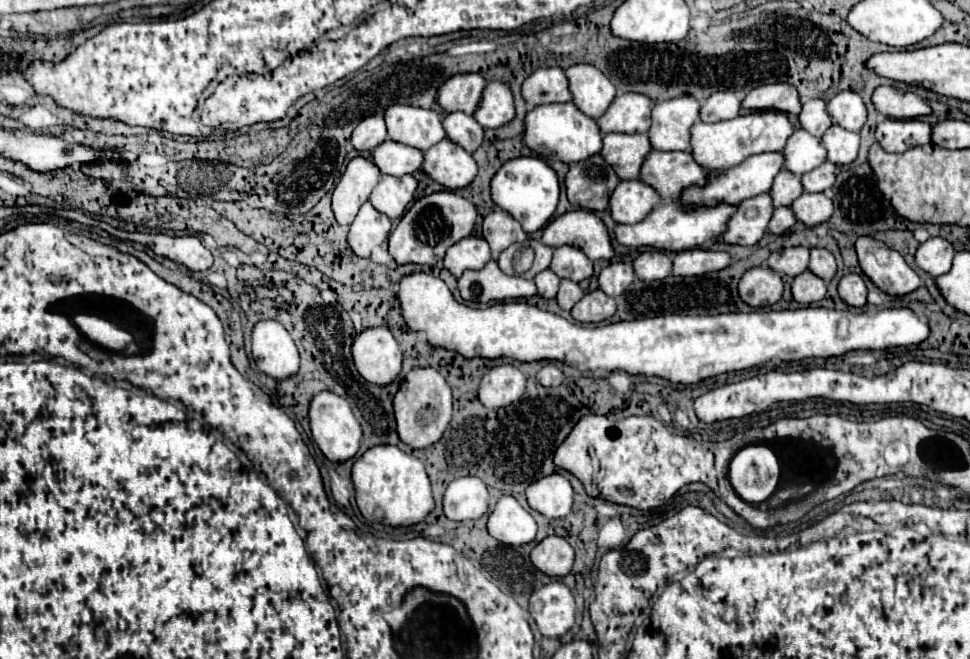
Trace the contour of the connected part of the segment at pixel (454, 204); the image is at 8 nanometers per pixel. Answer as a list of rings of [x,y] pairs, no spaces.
[[[453,191],[431,193],[415,201],[413,207],[403,215],[397,229],[389,237],[389,253],[399,265],[405,263],[435,265],[445,257],[445,251],[451,245],[471,235],[475,227],[475,219],[477,219],[477,211],[469,199],[459,197]]]

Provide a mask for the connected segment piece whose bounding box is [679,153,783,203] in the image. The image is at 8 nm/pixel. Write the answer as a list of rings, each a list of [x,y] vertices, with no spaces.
[[[781,153],[751,155],[737,167],[725,169],[725,175],[721,175],[721,179],[713,179],[713,183],[709,183],[709,187],[701,187],[701,191],[697,191],[697,187],[693,187],[693,191],[685,191],[685,195],[681,195],[681,199],[679,199],[679,203],[713,203],[713,199],[725,199],[725,203],[741,203],[743,199],[755,197],[759,193],[767,193],[773,185],[775,175],[781,171],[781,167],[783,167]]]

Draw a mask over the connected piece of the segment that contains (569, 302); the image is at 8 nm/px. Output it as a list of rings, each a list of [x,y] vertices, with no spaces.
[[[563,279],[561,285],[559,285],[559,293],[557,293],[555,299],[557,299],[557,303],[559,303],[561,309],[571,311],[573,305],[575,305],[583,295],[585,295],[585,293],[581,291],[581,287],[579,287],[577,283],[573,283],[573,281],[569,281],[569,279]]]

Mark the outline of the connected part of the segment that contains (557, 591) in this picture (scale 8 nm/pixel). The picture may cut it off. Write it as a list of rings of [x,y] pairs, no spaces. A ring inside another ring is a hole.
[[[553,581],[531,595],[529,613],[541,635],[561,637],[575,625],[575,599],[567,585]]]

